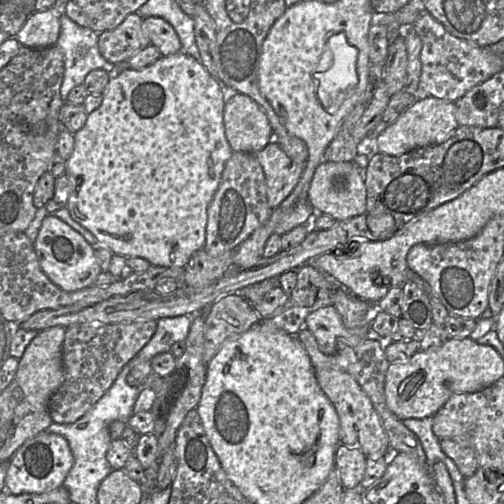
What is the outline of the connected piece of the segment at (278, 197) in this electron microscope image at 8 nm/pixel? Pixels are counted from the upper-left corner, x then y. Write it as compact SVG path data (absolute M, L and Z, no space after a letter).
M273 140L264 149L255 153L255 156L265 174L268 205L275 209L299 182L305 163L293 161Z

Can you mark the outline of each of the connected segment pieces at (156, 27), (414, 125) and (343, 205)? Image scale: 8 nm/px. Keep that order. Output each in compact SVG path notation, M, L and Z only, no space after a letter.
M147 17L142 21L143 32L150 44L155 46L162 56L181 52L182 44L171 24L161 17Z
M428 96L410 106L377 137L378 152L400 156L413 149L445 142L458 128L455 102Z
M322 161L316 168L308 190L308 201L315 211L330 215L337 221L347 220L364 213L366 186L364 176L352 161Z

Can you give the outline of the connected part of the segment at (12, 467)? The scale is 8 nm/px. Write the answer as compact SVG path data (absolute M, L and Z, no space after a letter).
M40 432L26 440L10 459L5 488L7 492L13 495L49 492L63 486L63 482L73 464L73 454L68 441L63 436Z

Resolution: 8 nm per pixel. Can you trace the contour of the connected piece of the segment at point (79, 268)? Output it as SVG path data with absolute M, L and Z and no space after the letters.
M47 215L34 242L43 272L56 286L74 292L94 285L101 268L92 246L77 231L57 217Z

